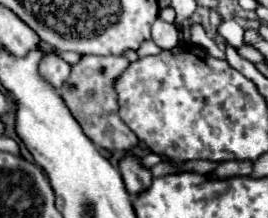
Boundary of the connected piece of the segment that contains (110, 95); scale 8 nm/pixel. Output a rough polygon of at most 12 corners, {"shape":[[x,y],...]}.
{"shape":[[80,56],[58,90],[98,148],[130,152],[136,134],[114,88],[124,56]]}

